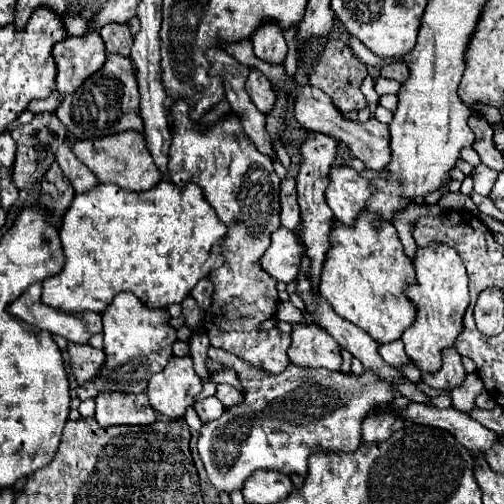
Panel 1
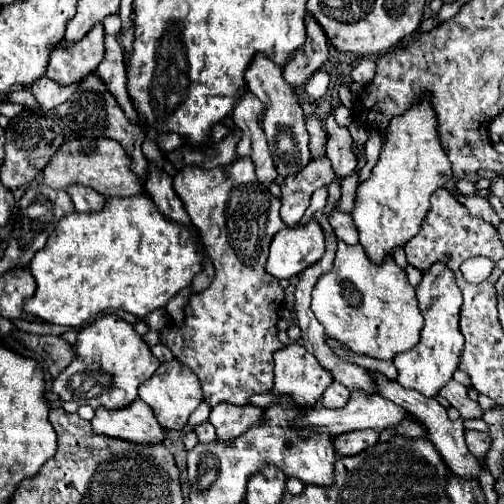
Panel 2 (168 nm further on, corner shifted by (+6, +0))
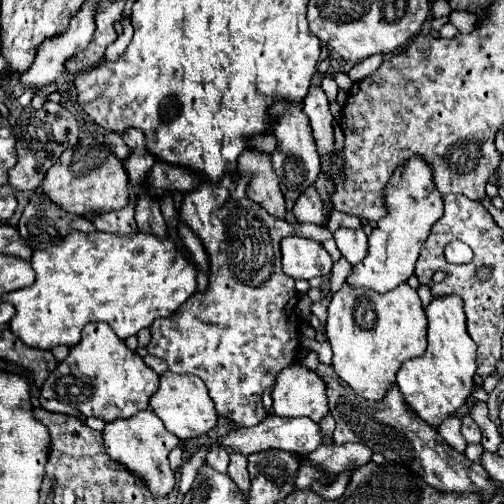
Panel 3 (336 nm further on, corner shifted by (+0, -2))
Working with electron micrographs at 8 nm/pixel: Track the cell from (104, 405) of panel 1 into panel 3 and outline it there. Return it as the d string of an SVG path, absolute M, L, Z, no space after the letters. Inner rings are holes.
M148 408L138 414L134 414L130 420L114 420L108 422L102 430L104 436L104 448L112 460L118 460L122 466L130 468L130 472L142 476L142 480L150 486L154 496L166 496L174 488L174 472L168 466L168 454L174 446L180 444L180 440L166 432L162 420Z

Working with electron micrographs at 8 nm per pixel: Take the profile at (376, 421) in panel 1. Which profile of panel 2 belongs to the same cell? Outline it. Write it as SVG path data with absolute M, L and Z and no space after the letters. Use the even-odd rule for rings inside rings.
M354 430L336 436L334 446L336 446L336 454L352 456L352 454L360 454L368 446L374 446L376 440L378 440L378 430Z

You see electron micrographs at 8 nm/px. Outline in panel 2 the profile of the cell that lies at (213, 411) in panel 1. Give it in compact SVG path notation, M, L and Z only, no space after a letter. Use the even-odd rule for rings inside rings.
M210 422L196 426L196 434L198 434L200 442L214 442L216 440L216 432L214 432L214 426Z

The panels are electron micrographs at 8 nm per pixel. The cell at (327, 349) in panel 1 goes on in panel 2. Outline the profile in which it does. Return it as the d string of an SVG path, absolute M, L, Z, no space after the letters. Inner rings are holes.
M290 344L274 354L274 386L268 394L252 396L252 404L268 408L278 404L278 398L290 398L290 402L298 408L312 408L320 402L324 390L332 384L332 376L316 362L316 358L300 344Z

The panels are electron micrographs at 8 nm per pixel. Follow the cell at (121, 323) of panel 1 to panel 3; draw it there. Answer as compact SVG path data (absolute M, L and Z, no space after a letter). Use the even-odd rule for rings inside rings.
M86 324L80 342L70 348L64 362L58 364L54 374L42 386L44 398L56 398L62 404L76 408L84 416L98 416L104 422L130 418L148 408L150 396L158 390L158 374L146 366L138 352L130 350L122 338L114 334L110 324Z

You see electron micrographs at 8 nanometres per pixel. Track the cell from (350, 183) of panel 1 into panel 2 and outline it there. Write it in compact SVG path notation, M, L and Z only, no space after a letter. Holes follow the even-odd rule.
M334 210L330 216L330 224L334 226L334 234L338 240L342 240L346 244L358 244L358 230L356 230L350 214Z

